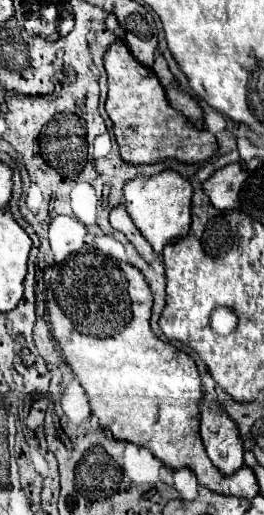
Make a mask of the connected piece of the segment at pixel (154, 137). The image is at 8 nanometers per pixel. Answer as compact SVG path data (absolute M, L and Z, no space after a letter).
M116 40L106 50L104 68L108 74L108 98L104 108L112 120L120 156L128 164L152 164L168 158L184 164L198 164L214 156L214 134L210 130L198 130L182 112L170 106L156 74L150 68L138 64L122 40Z

